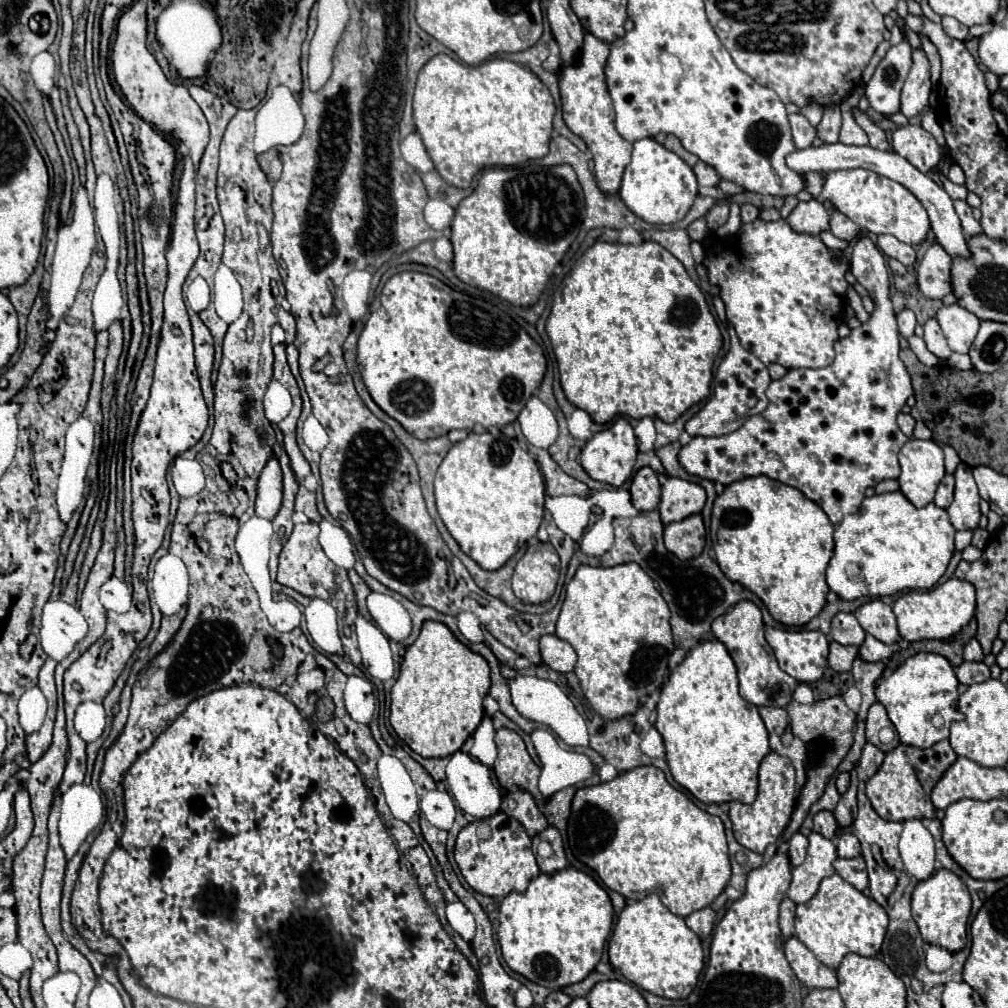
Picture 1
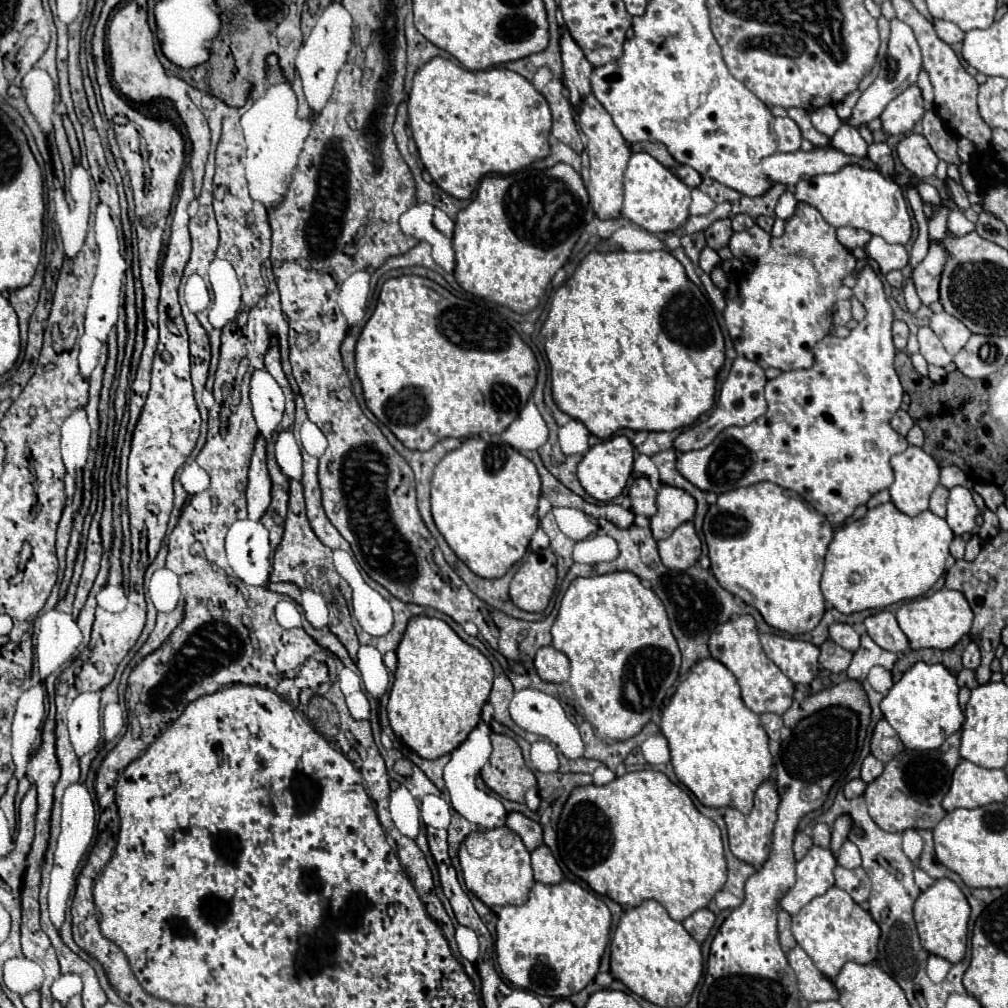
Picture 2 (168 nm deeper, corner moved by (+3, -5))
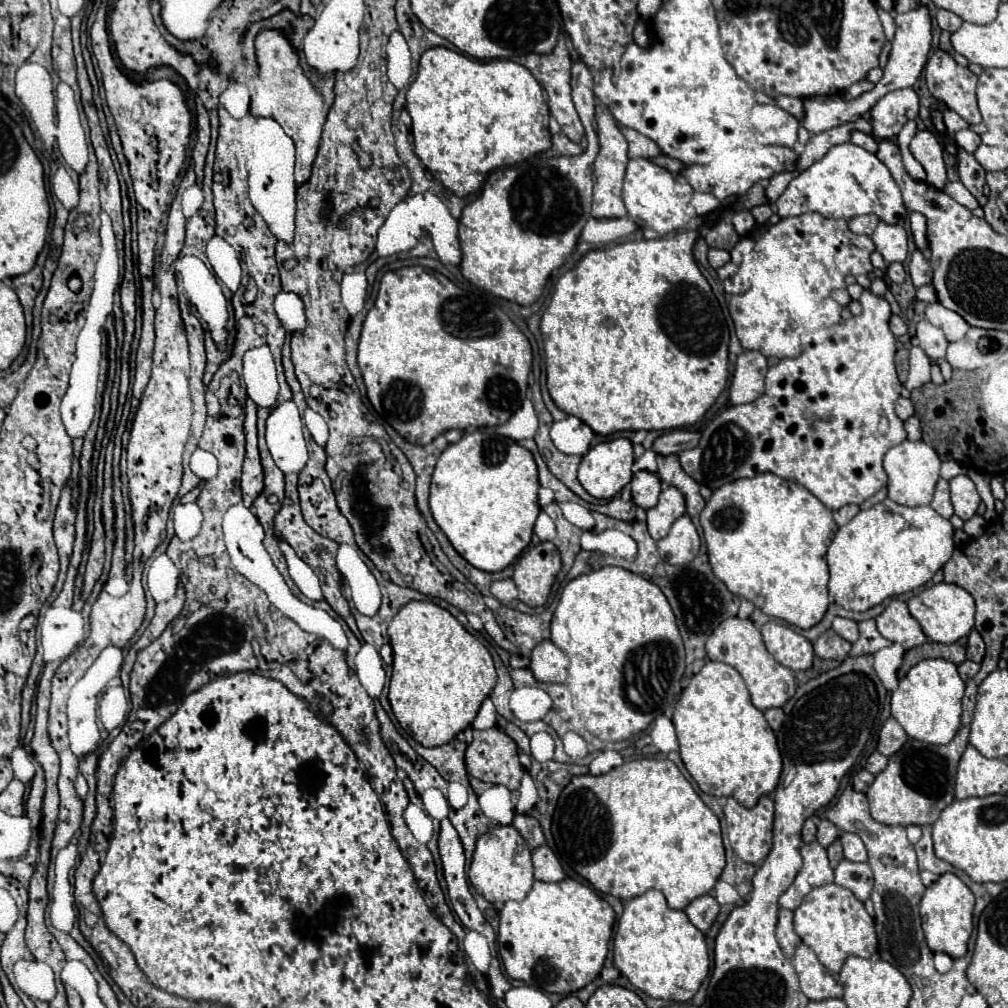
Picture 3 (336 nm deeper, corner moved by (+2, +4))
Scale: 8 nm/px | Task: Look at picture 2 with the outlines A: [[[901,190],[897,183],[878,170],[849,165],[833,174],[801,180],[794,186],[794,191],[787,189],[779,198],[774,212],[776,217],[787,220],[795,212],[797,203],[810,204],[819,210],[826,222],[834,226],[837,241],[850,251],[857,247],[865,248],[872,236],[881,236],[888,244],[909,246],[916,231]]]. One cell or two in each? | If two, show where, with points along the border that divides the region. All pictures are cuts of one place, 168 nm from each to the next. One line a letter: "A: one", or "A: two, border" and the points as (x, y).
A: two, border (836, 229), (841, 225), (851, 225), (865, 229), (872, 235)

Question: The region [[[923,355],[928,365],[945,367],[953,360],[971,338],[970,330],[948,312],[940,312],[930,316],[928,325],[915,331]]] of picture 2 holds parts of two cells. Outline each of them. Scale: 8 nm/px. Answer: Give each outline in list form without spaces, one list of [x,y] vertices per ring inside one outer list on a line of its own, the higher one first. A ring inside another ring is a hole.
[[[944,311],[939,314],[932,313],[928,325],[939,337],[948,354],[952,355],[958,354],[972,335],[961,320]]]
[[[923,325],[915,331],[920,347],[920,354],[923,355],[928,365],[945,367],[953,360],[954,355],[948,354],[943,347],[941,340],[936,336],[935,332],[931,330],[929,325]]]

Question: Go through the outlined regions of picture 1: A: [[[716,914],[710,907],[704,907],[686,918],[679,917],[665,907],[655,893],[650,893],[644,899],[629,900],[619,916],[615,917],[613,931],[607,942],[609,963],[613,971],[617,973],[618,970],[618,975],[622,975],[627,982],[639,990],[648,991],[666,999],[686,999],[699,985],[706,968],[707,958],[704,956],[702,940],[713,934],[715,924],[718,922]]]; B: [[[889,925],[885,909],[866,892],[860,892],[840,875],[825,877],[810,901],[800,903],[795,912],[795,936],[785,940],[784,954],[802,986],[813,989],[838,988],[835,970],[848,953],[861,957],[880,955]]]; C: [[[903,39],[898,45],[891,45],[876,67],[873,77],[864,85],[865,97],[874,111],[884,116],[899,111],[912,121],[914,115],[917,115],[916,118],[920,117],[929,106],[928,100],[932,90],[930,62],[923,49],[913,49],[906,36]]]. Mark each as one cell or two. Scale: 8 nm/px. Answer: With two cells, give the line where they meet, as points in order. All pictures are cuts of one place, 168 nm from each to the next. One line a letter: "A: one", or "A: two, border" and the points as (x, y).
A: two, border (685, 918), (685, 923), (701, 940)
B: two, border (794, 936), (822, 962), (834, 970)
C: two, border (913, 49), (911, 67), (900, 90), (899, 110)

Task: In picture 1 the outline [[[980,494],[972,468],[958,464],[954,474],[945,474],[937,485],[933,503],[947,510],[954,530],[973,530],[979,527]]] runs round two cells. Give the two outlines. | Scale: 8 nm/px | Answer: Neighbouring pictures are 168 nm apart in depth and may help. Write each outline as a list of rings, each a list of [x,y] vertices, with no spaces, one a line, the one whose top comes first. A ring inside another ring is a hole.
[[[960,462],[953,475],[955,489],[952,504],[947,509],[949,521],[954,530],[977,529],[981,518],[979,507],[981,497],[972,468]]]
[[[945,474],[937,485],[933,503],[944,510],[947,510],[952,504],[955,489],[955,477],[953,474]]]

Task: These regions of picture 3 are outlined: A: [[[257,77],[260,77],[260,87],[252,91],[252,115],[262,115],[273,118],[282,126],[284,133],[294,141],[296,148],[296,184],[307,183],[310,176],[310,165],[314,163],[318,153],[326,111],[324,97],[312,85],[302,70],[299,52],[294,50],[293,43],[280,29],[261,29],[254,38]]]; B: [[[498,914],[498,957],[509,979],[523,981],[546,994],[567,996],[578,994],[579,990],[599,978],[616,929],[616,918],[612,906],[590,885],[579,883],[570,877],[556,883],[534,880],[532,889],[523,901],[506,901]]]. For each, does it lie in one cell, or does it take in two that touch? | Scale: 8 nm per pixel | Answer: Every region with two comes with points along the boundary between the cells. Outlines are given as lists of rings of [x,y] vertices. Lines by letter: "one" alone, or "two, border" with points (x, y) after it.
A: one
B: one

